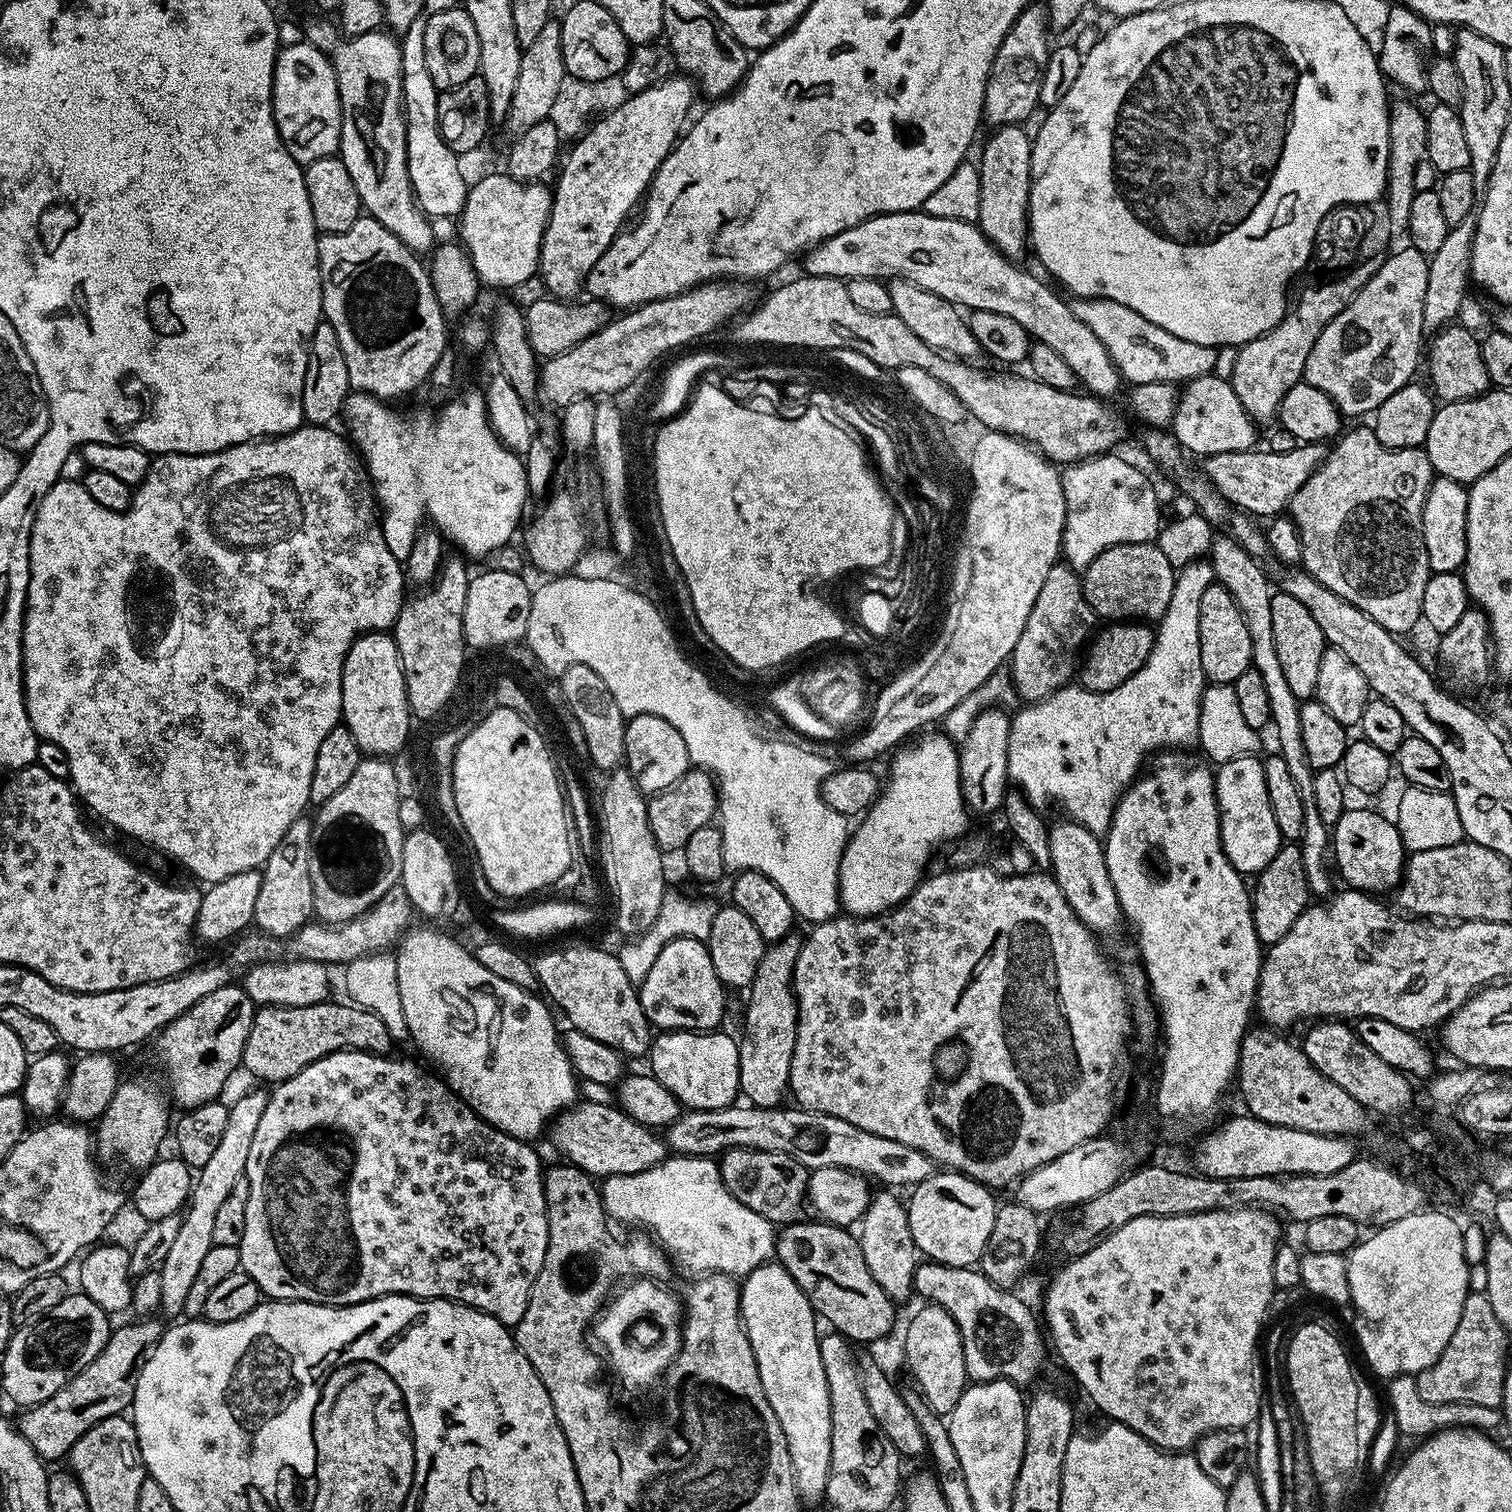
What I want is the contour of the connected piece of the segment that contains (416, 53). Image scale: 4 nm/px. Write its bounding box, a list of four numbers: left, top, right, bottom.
[401,14,469,219]

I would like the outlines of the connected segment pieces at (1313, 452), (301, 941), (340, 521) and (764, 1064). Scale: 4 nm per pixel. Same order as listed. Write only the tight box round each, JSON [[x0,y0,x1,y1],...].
[[1202,442,1326,518],[291,886,414,966],[24,426,406,885],[739,934,801,1108]]

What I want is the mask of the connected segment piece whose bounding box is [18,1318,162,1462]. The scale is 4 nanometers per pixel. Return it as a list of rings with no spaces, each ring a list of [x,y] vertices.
[[[144,1318],[140,1324],[124,1324],[109,1335],[106,1346],[84,1367],[77,1376],[70,1378],[62,1390],[58,1390],[46,1402],[33,1404],[18,1419],[21,1434],[28,1439],[30,1446],[40,1455],[41,1460],[51,1462],[65,1457],[74,1442],[98,1422],[111,1416],[119,1416],[131,1409],[136,1373],[146,1356],[146,1350],[160,1339],[162,1324],[159,1319]]]

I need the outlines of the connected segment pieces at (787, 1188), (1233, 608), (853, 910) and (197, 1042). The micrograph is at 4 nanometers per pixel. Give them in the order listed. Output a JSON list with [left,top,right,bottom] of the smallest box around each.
[[719,1148,809,1226],[1198,582,1252,685],[840,735,970,918],[154,982,257,1110]]

